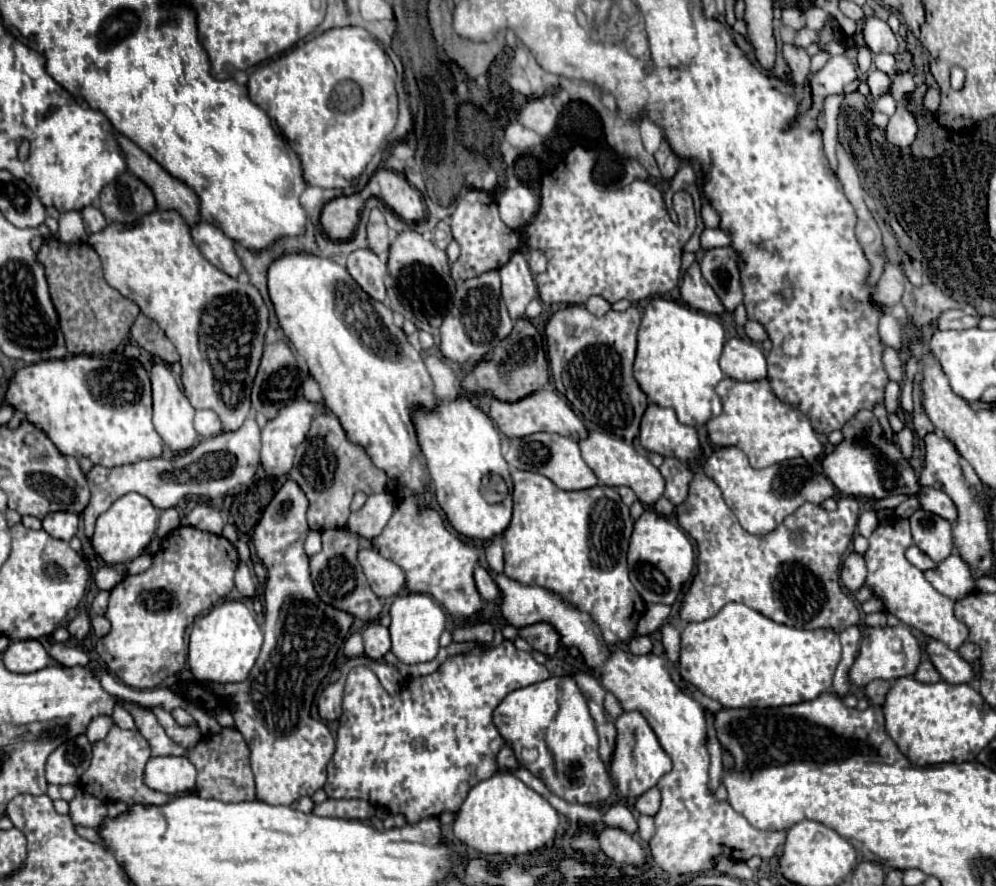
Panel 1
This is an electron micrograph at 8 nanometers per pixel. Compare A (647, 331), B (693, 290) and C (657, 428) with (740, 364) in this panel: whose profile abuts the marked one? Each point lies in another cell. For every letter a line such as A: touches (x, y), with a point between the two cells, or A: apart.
A: touches (720, 356)
B: apart
C: apart

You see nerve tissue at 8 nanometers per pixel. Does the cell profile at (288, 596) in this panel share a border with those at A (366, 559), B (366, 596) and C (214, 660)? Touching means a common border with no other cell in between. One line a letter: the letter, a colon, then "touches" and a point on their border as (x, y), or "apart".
A: apart
B: touches (322, 599)
C: touches (239, 681)

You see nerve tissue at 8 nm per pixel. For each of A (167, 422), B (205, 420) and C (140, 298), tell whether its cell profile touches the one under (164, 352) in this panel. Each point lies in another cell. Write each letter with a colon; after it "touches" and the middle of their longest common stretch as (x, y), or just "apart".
A: touches (162, 362)
B: apart
C: touches (164, 333)

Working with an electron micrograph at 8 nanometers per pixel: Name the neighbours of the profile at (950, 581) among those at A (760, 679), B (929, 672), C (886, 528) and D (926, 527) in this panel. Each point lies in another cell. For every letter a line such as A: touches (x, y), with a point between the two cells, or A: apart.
A: apart
B: apart
C: touches (936, 589)
D: touches (947, 557)

